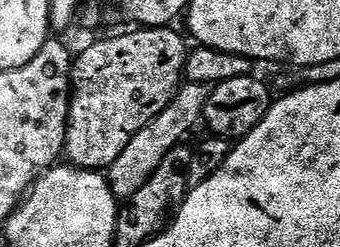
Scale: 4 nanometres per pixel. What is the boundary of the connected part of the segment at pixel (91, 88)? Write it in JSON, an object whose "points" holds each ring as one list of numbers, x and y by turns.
{"points":[[136,27,131,30,133,33,96,41,93,45,86,46,80,54,75,54,72,63,72,102,68,112,68,130,63,152,67,164,93,171,111,169,114,159,118,159,118,155,126,151,126,143,130,143,130,139,134,139,134,135,138,135,138,131,142,131,146,123,162,115,164,108,180,90,190,52,185,34,175,33,174,30,172,27]]}

